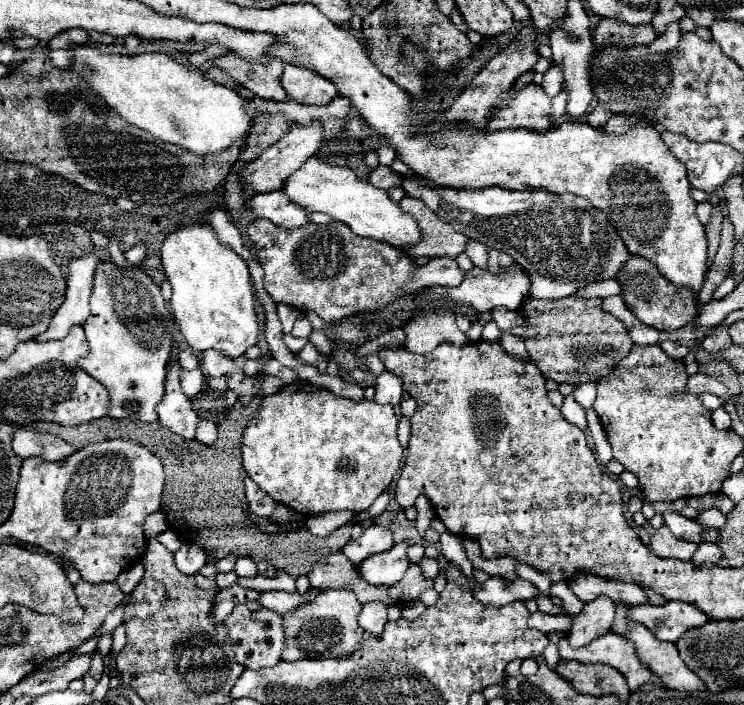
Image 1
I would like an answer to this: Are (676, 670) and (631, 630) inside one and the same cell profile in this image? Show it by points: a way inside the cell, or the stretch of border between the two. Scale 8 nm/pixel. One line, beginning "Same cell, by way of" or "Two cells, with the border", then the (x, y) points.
Same cell, by way of (655, 652)

